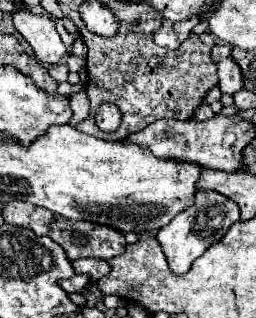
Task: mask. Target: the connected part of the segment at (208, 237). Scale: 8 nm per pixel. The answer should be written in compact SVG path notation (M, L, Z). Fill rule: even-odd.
M198 190L192 206L186 208L184 212L176 214L164 228L160 228L160 232L156 236L168 258L170 270L176 274L188 272L192 262L198 256L202 256L202 252L206 252L208 246L218 242L238 218L240 218L240 208L232 198L222 196L216 190Z

